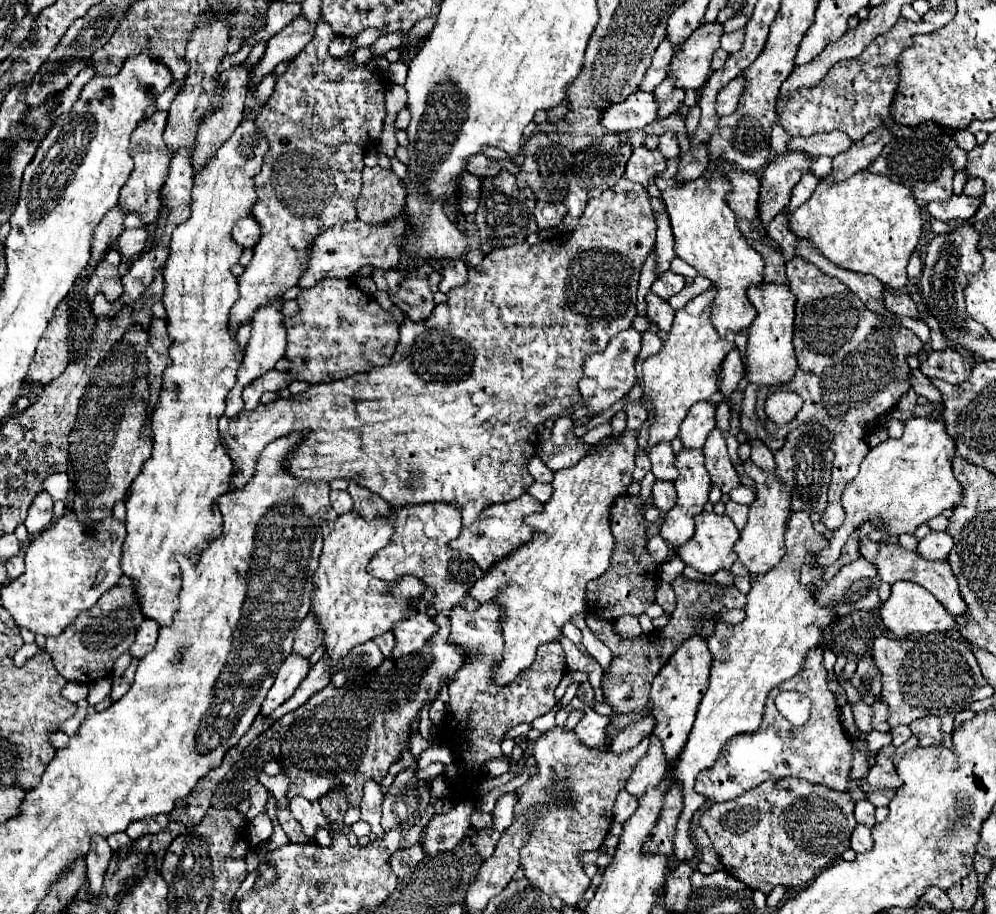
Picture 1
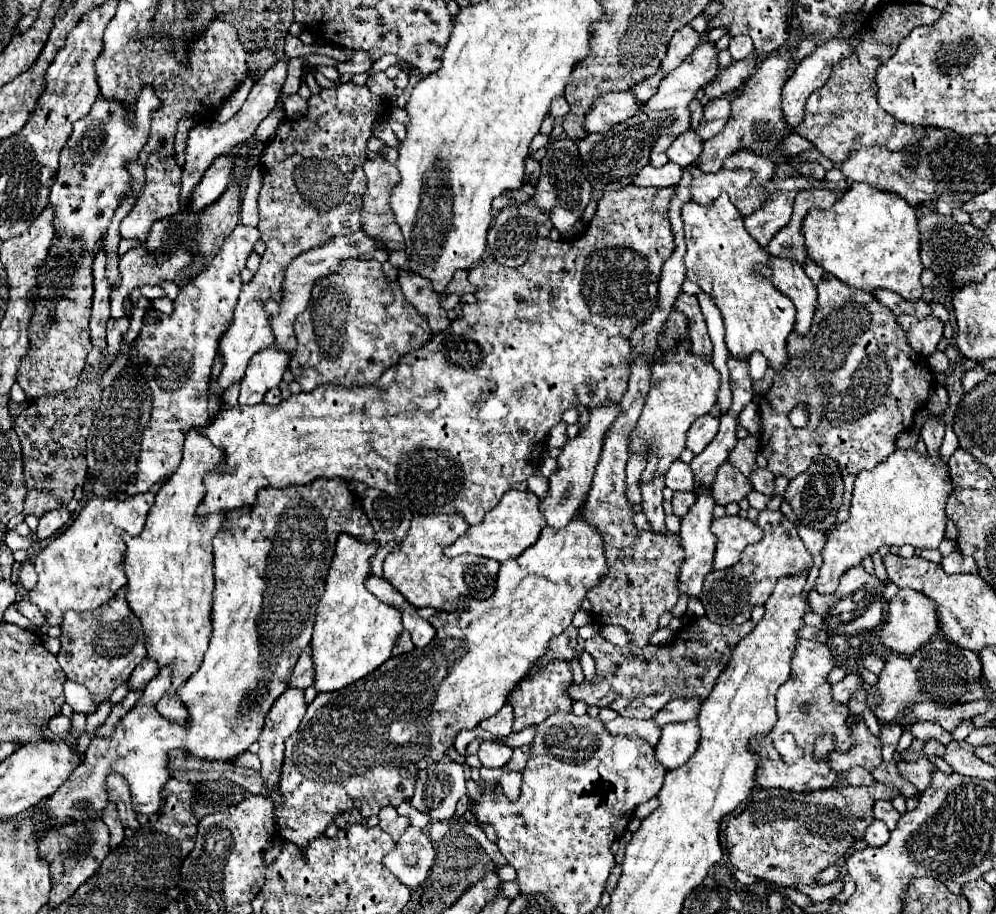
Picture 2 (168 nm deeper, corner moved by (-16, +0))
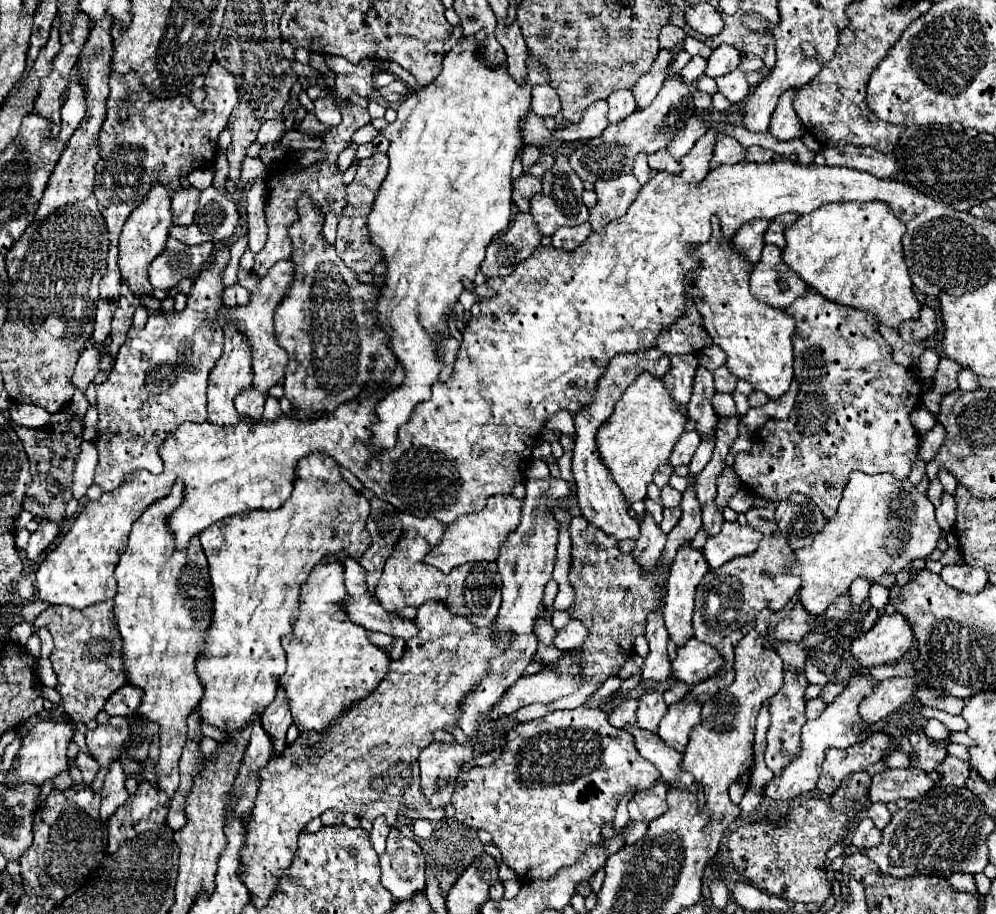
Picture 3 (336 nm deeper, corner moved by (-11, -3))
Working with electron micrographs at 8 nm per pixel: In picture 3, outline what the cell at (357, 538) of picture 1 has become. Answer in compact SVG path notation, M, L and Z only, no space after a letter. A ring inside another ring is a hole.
M339 561L319 563L299 593L301 605L293 621L295 637L283 639L287 651L287 671L279 677L279 687L285 689L293 723L299 727L299 733L323 733L325 727L337 723L347 709L371 693L371 689L375 689L387 673L391 659L369 641L367 629L351 621L337 621L337 613L343 611L339 601L345 597L343 565Z

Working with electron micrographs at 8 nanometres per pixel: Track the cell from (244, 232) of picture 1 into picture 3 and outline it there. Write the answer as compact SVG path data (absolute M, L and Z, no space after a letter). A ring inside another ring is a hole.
M221 247L215 251L213 263L201 273L195 281L191 293L187 295L187 307L183 313L165 313L165 315L149 315L145 329L129 329L125 343L117 353L115 367L109 379L97 385L97 409L99 423L95 427L97 435L93 439L99 451L99 463L95 471L95 483L103 491L113 491L123 483L127 475L139 469L147 469L151 473L163 471L163 461L157 453L165 437L181 423L205 423L207 421L207 377L215 367L217 359L223 351L223 329L217 323L217 313L223 307L221 293L221 273L229 261L229 247Z

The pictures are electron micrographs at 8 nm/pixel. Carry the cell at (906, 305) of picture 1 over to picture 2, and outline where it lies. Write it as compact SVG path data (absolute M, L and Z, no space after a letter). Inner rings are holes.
M902 314L898 316L898 324L904 328L904 332L908 334L910 346L918 354L928 356L938 350L938 342L942 340L942 320L940 318L936 316L916 318L910 314Z

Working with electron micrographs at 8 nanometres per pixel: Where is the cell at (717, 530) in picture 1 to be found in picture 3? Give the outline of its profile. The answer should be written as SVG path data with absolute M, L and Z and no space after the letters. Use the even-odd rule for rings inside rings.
M725 521L721 533L707 539L703 547L703 555L709 567L717 569L723 563L731 561L733 557L751 555L757 549L759 541L761 541L761 533L755 531L753 527L739 525L737 521L735 523Z

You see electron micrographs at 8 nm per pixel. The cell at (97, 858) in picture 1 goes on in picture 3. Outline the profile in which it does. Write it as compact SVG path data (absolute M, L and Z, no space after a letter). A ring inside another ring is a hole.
M111 761L109 771L103 781L101 789L101 819L107 821L109 815L113 815L125 801L129 799L129 793L125 789L125 773L121 767L121 761Z

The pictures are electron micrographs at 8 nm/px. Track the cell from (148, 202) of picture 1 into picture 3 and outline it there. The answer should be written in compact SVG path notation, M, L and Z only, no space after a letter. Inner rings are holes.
M153 185L149 195L145 197L145 201L129 215L121 237L119 237L119 269L121 269L121 277L123 281L129 285L129 291L135 293L137 297L153 297L153 287L149 283L149 275L147 269L151 265L151 261L163 253L165 249L165 241L169 237L169 229L171 229L171 199L165 187L161 185Z

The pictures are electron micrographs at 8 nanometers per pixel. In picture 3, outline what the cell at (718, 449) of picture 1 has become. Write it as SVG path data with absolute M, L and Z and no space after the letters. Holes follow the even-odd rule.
M707 503L705 509L703 509L703 529L705 529L705 533L709 537L717 535L721 531L721 525L723 525L721 511L717 511L715 503Z

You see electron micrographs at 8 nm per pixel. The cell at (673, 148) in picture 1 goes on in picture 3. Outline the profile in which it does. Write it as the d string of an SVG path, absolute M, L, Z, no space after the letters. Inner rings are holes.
M659 149L659 153L649 155L649 167L653 171L665 171L671 175L679 175L679 163L669 155L667 149Z

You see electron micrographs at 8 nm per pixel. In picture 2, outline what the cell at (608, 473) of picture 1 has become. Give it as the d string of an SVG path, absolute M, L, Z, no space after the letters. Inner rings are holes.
M578 510L576 518L572 518L572 522L568 522L568 526L564 526L564 530L548 530L546 526L542 528L542 534L540 538L536 540L536 544L532 544L524 554L520 554L520 558L514 558L514 560L506 560L500 564L500 572L498 572L498 580L496 580L496 590L490 598L486 600L476 600L476 598L466 598L466 612L436 612L432 618L430 618L430 624L436 628L436 638L432 642L432 646L426 646L426 648L416 648L412 650L410 654L402 654L402 656L392 656L388 662L384 662L380 668L376 668L376 678L378 680L390 680L392 684L386 684L384 686L384 698L388 702L390 708L374 708L374 674L368 674L364 676L360 682L354 682L352 686L346 686L344 690L338 690L338 692L328 692L328 694L318 694L316 700L312 704L308 704L308 712L304 716L304 720L300 722L300 730L296 730L296 734L292 734L286 742L286 752L284 752L284 766L282 766L282 776L280 776L280 792L284 796L284 804L278 806L274 810L276 814L276 830L278 834L288 840L288 842L294 842L298 846L308 846L308 842L312 838L320 838L320 834L324 834L326 826L334 820L336 814L342 814L346 810L352 810L356 808L364 818L370 818L370 816L376 816L382 808L386 806L398 806L402 804L404 800L412 798L412 792L414 792L414 782L418 778L418 772L424 770L426 766L430 766L432 762L438 762L444 752L452 746L454 742L454 736L464 730L464 728L474 728L482 718L488 718L488 716L494 716L500 712L500 708L504 706L506 702L506 696L510 694L512 688L516 688L516 684L528 674L528 670L536 664L536 660L540 660L546 650L548 650L548 642L554 638L554 636L560 636L570 624L572 624L572 616L580 610L580 604L582 600L586 598L588 590L592 586L596 586L596 582L600 582L600 578L604 578L604 574L608 574L608 566L606 566L606 558L604 558L604 538L602 534L596 530L596 526L588 524L582 516L582 510Z

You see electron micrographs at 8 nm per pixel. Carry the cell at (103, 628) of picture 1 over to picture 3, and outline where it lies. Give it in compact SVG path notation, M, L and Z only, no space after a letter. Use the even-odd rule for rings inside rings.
M111 599L101 601L99 605L89 605L87 609L71 609L67 605L51 605L35 619L35 629L47 627L49 633L53 635L55 647L53 647L53 653L51 653L51 663L53 663L53 671L57 675L55 691L63 699L65 713L77 723L89 723L91 719L95 719L97 713L103 709L105 701L109 699L109 695L113 695L119 687L125 685L123 659L121 659L123 641L121 641L119 631L117 631L115 615L111 615L113 613L111 605L113 605Z

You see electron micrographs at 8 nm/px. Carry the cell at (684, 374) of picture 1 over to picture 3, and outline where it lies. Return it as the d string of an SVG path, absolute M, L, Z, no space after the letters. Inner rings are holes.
M641 373L639 379L627 387L613 415L607 419L607 425L603 425L595 437L599 443L599 457L603 457L603 465L607 465L627 503L645 499L657 465L669 463L671 449L681 437L687 419L689 417L677 409L661 379Z

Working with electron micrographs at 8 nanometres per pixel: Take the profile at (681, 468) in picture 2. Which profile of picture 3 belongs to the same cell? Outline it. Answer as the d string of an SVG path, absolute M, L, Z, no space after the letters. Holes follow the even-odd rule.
M665 485L661 489L661 505L663 509L671 509L671 507L677 507L681 501L681 493L675 491L671 485Z

